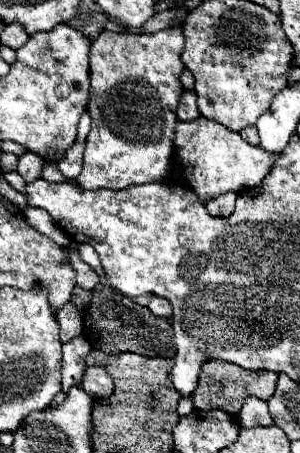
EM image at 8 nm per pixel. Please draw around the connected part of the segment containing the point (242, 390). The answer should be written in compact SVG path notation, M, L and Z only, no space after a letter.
M209 360L201 366L201 374L199 374L199 384L195 388L195 392L191 394L195 408L199 410L213 410L213 408L221 408L227 414L237 416L243 400L247 396L257 396L261 400L269 400L273 396L273 390L277 386L277 374L275 372L251 372L245 370L237 364L231 362L223 362L223 360Z

